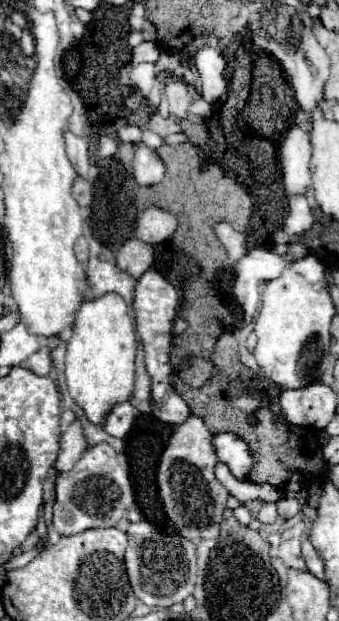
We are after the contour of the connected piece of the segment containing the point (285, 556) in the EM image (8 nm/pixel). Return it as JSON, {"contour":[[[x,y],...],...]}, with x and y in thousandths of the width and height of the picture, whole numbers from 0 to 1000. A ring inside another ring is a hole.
{"contour":[[[885,845],[850,852],[850,855],[832,855],[832,874],[820,881],[820,890],[814,897],[855,916],[879,916],[879,919],[903,919],[903,910],[897,910],[897,900],[891,900],[891,890],[885,890],[885,865],[891,865],[897,852]]]}

